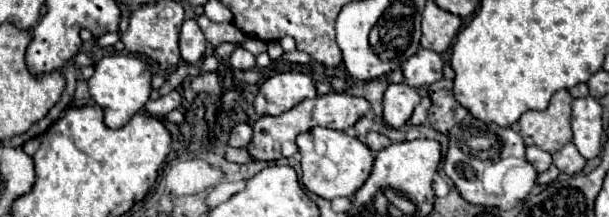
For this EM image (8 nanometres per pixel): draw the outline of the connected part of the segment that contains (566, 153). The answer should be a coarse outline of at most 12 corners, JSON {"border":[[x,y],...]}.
{"border":[[573,142],[553,152],[553,164],[565,174],[579,174],[587,160]]}

